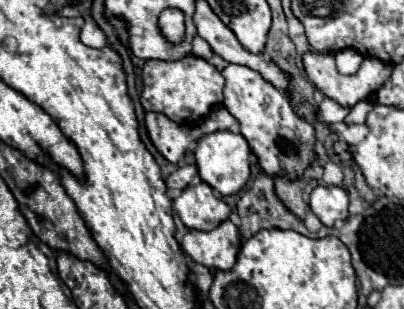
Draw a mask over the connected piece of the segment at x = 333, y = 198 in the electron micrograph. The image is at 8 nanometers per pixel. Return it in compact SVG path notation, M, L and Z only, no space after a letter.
M317 186L311 192L309 206L325 226L335 226L335 222L349 216L349 194L345 188L339 186Z

